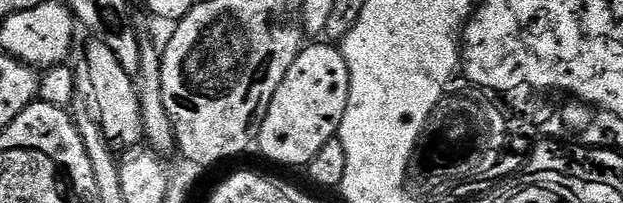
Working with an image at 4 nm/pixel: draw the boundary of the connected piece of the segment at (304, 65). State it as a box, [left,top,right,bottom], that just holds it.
[258,43,350,166]

